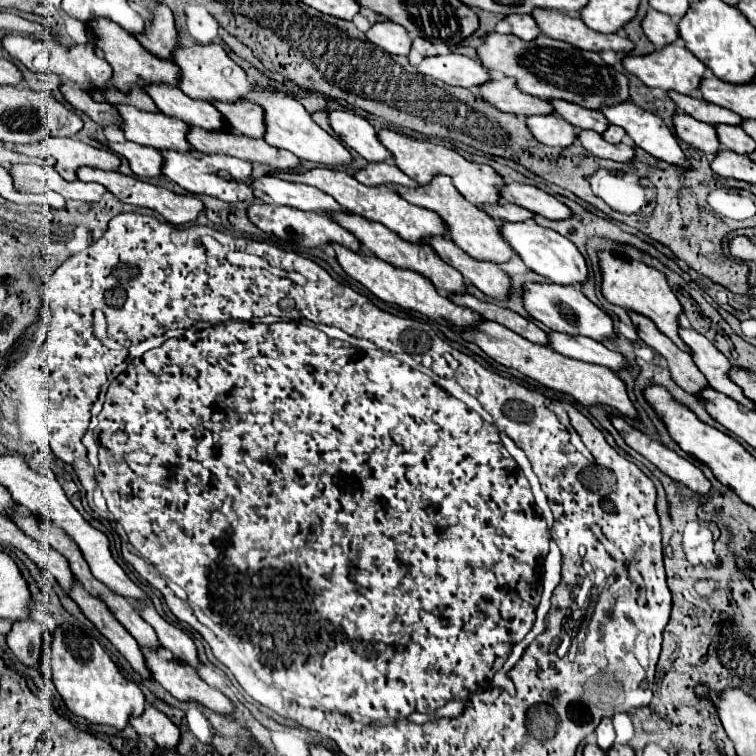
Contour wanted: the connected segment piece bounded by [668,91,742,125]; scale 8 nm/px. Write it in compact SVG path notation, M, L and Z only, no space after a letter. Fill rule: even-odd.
M670 91L668 97L678 105L678 109L682 109L684 113L692 115L694 119L698 121L704 121L704 123L728 123L728 125L740 125L742 117L724 109L724 107L716 107L714 103L710 101L704 101L704 99L698 99L698 97L690 97L690 95L682 95L682 93L676 93L676 91Z

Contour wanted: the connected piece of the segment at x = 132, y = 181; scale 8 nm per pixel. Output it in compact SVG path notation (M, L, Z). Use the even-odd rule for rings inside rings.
M80 167L78 169L78 179L82 181L96 181L100 185L104 185L112 195L116 195L120 201L130 203L130 205L138 205L138 207L148 207L156 213L160 213L170 225L186 225L186 223L194 223L198 219L200 213L204 213L204 205L200 199L196 197L186 197L186 195L176 195L168 189L156 187L148 181L142 181L138 177L128 177L120 171L102 171L102 169L92 169L92 167Z

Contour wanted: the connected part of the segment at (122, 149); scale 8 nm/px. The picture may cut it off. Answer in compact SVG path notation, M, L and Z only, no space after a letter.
M132 141L126 143L108 143L112 151L116 151L120 157L126 157L130 161L130 169L134 175L142 179L158 179L162 177L162 165L164 157L156 149L148 149L142 145L134 145Z

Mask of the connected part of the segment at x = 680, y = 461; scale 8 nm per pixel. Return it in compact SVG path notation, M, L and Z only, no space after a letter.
M612 417L612 425L618 429L622 439L626 441L626 445L630 445L642 457L652 461L670 479L686 485L694 493L704 495L704 493L710 491L710 481L704 477L704 473L694 463L690 463L688 459L684 459L678 453L670 451L662 443L648 439L640 429L628 425L622 417Z

